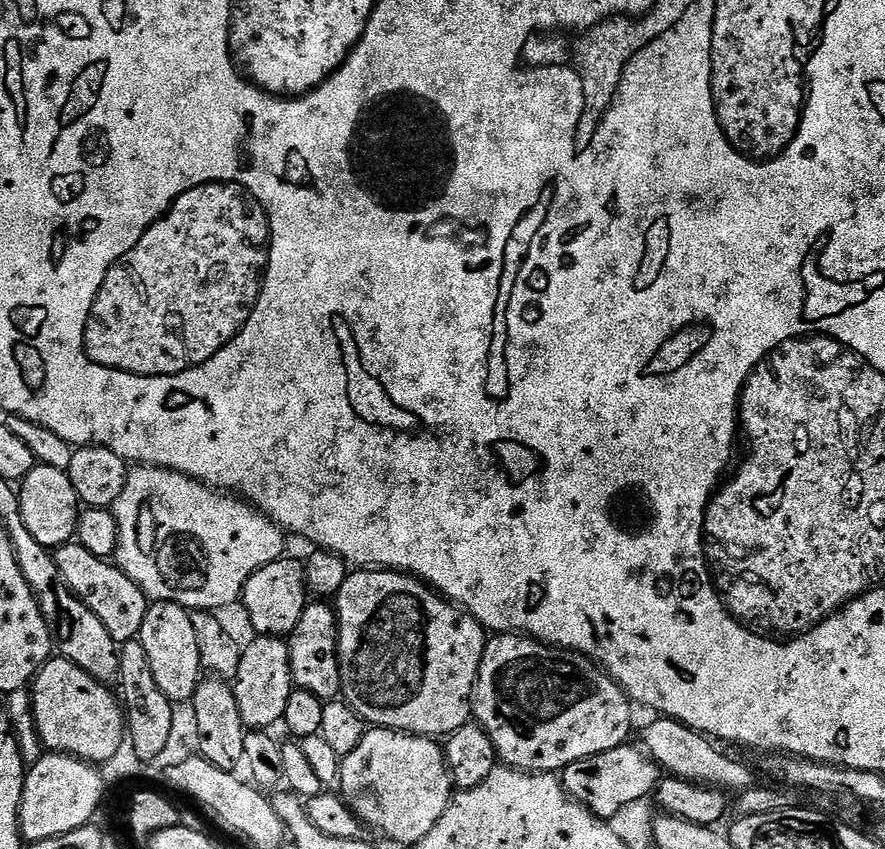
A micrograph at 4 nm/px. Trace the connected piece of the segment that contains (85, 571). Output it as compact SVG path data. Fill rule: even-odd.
M79 542L64 544L55 549L56 565L71 592L106 626L106 634L119 646L139 637L142 622L148 613L149 598L115 563L90 554Z

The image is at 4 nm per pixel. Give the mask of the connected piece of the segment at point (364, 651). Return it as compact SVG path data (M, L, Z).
M352 570L334 597L340 696L365 725L447 738L473 719L472 691L489 637L473 616L406 572Z

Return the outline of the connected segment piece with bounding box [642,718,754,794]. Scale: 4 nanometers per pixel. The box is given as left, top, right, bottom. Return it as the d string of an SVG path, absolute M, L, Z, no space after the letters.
M656 718L653 724L646 725L642 747L669 777L705 784L708 788L719 788L728 794L739 794L753 787L752 772L742 761L719 752L716 749L719 747L703 732L687 728L685 724L679 724L676 720Z

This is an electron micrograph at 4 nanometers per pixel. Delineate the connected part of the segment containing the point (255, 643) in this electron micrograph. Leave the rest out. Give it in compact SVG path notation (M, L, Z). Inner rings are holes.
M259 636L252 640L241 651L233 692L245 727L250 730L268 730L283 719L286 702L294 690L289 648L281 637Z

